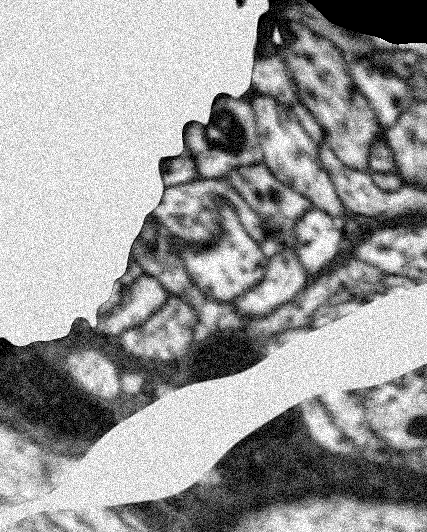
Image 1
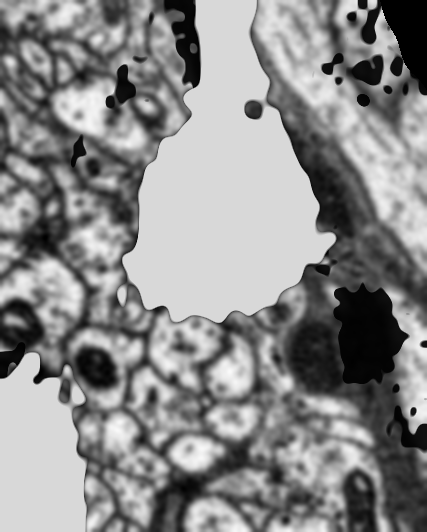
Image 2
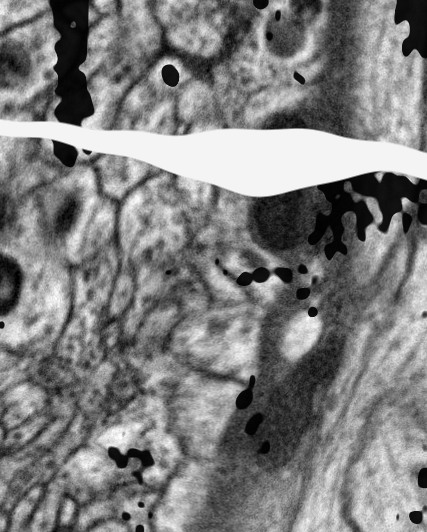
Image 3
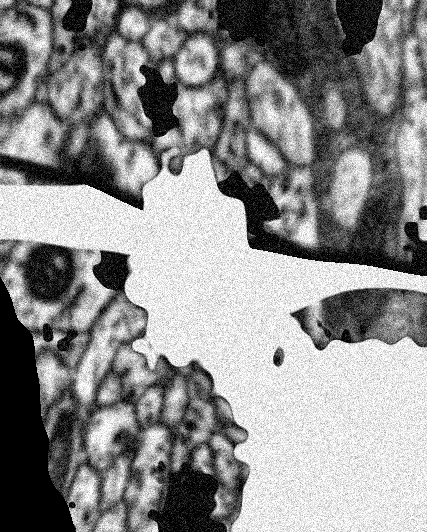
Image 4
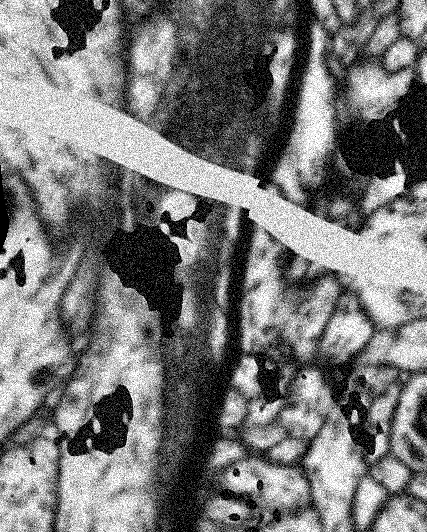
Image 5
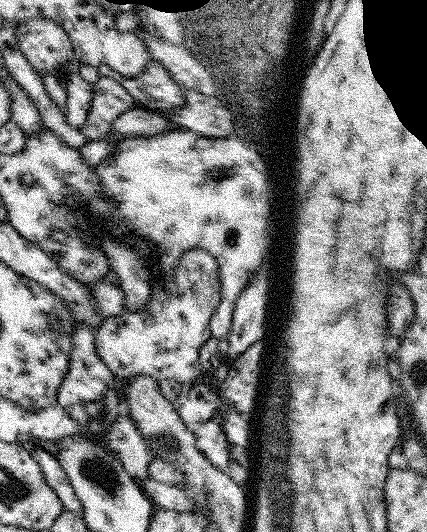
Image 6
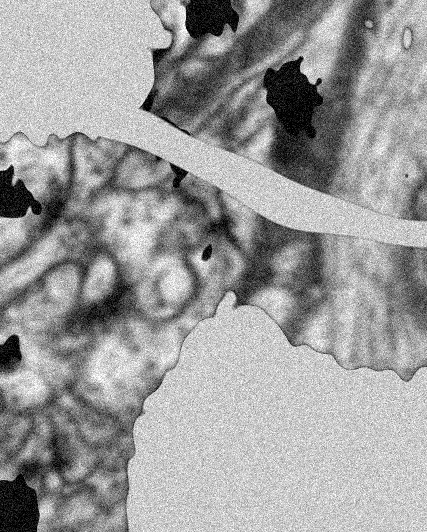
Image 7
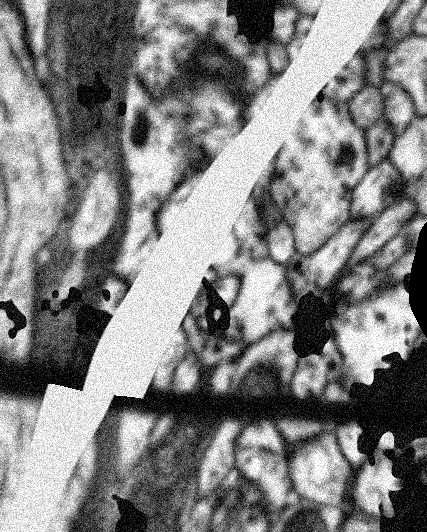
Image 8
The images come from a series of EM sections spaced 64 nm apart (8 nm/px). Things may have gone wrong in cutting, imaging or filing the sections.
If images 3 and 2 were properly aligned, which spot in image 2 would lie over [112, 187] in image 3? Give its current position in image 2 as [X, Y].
[142, 379]

